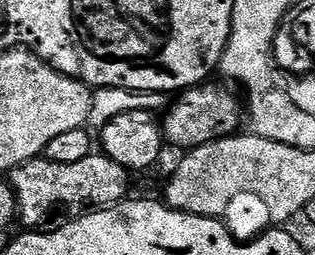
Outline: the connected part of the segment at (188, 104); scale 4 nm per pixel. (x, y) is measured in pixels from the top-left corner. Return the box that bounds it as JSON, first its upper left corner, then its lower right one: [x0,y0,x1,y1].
[161,81,244,149]

